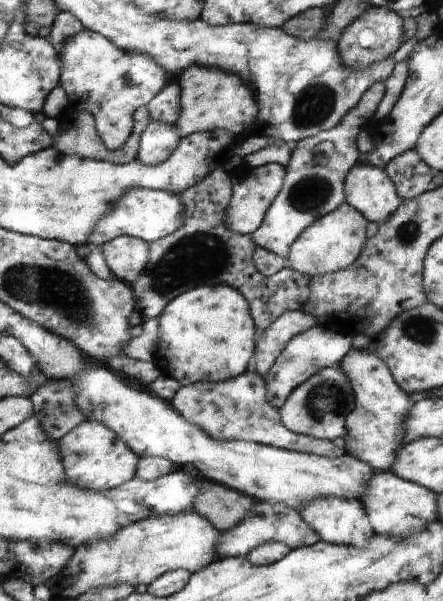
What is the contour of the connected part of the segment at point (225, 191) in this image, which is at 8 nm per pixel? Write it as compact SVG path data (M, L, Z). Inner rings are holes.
M218 166L202 182L198 182L198 184L180 194L180 200L184 206L183 226L178 231L170 234L170 237L150 243L152 258L149 266L141 275L141 278L132 283L138 300L138 320L151 322L152 318L162 316L162 313L165 312L174 298L196 286L226 284L226 286L234 287L234 290L241 291L245 298L249 299L254 322L262 330L270 328L282 314L302 310L304 304L308 302L308 298L310 298L310 276L299 274L288 266L272 277L265 277L258 272L253 264L253 251L257 246L251 236L240 235L229 230L225 218L228 216L229 201L232 195L232 178L232 174L227 173L222 167Z

